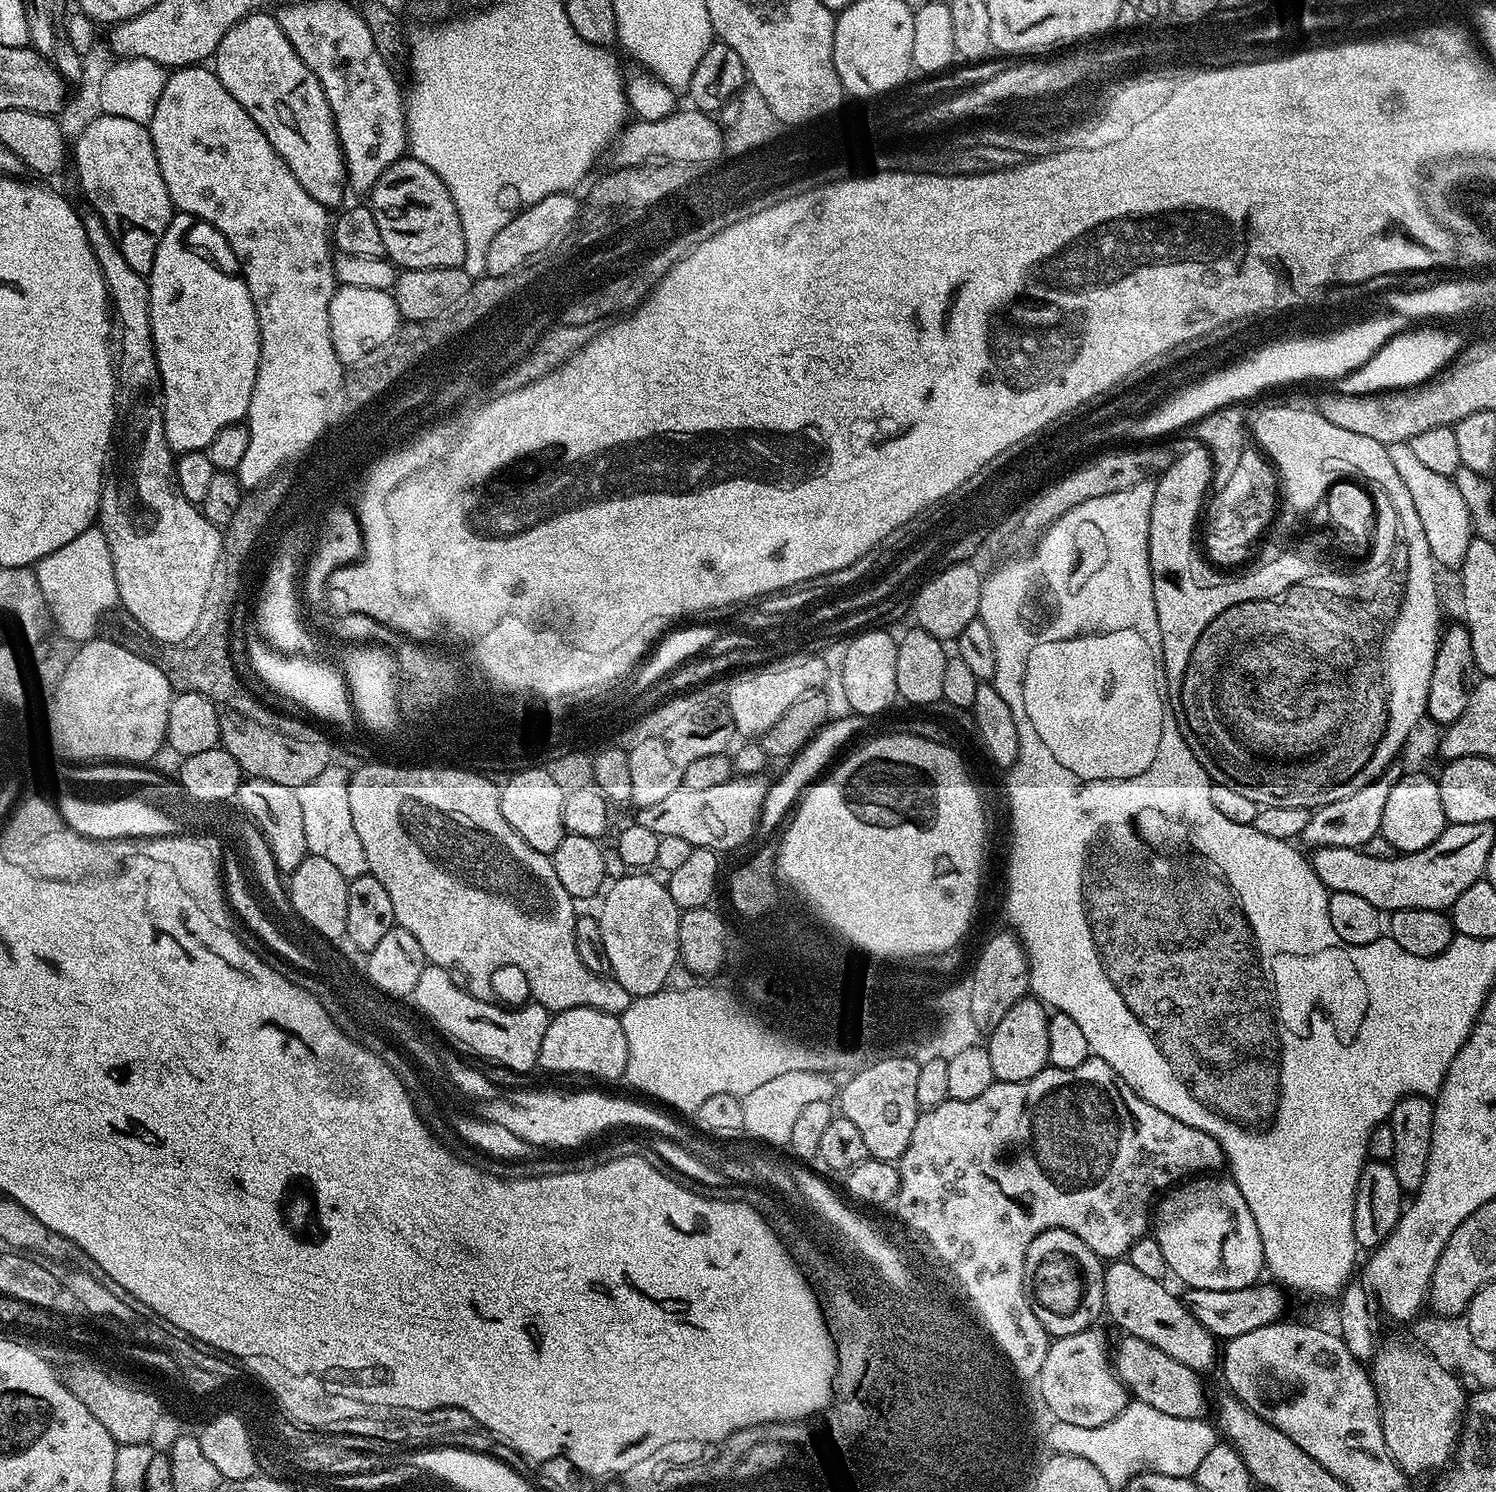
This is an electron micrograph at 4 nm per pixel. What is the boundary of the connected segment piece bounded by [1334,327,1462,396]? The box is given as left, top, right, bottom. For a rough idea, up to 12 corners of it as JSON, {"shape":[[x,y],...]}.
{"shape":[[1444,328],[1390,338],[1335,391],[1372,396],[1427,384],[1460,355]]}

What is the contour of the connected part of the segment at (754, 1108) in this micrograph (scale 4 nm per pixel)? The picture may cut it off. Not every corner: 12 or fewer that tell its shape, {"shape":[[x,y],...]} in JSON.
{"shape":[[797,1070],[742,1097],[744,1132],[787,1145],[810,1102],[833,1099],[831,1079]]}

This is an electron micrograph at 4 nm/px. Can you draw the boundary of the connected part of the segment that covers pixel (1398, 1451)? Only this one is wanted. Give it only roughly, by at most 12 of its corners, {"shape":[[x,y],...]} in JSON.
{"shape":[[1419,1343],[1370,1361],[1386,1446],[1405,1476],[1458,1447],[1461,1377]]}

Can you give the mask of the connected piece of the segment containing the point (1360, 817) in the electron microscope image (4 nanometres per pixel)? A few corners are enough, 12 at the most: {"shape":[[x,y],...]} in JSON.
{"shape":[[1401,765],[1311,813],[1309,849],[1363,849],[1380,834]]}

